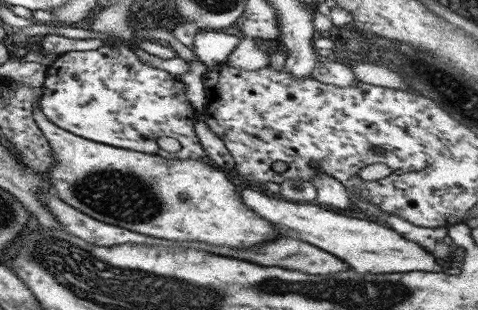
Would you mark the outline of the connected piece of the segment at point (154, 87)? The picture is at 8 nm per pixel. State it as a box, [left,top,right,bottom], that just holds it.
[39,41,205,160]

